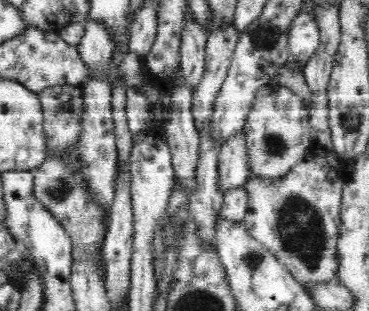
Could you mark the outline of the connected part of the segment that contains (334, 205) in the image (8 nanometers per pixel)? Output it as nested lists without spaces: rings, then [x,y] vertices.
[[[309,152],[304,161],[276,180],[250,173],[244,189],[248,193],[248,206],[242,223],[249,235],[283,262],[305,289],[338,275],[337,244],[344,183],[327,159]]]

